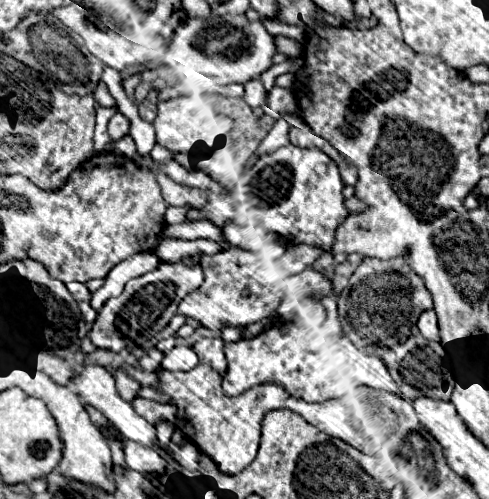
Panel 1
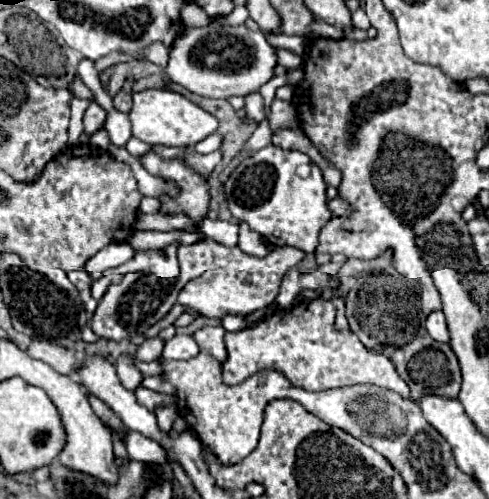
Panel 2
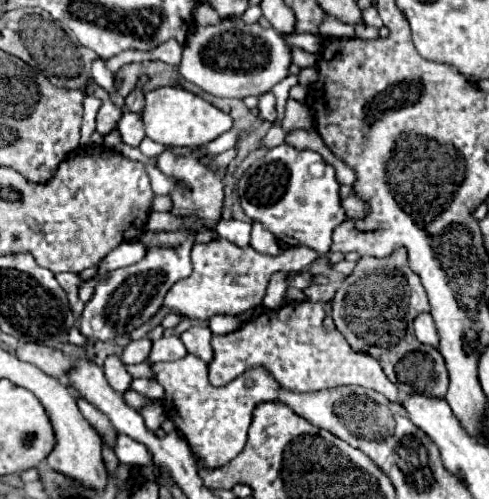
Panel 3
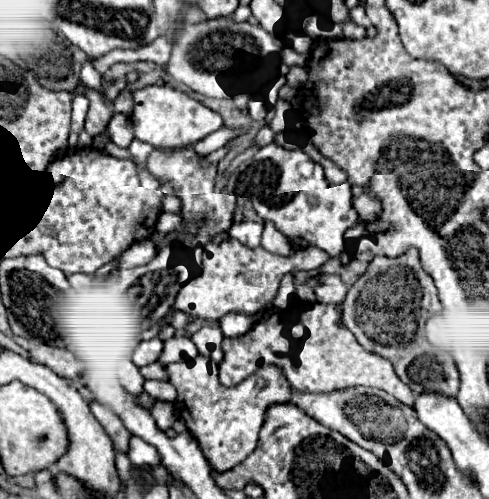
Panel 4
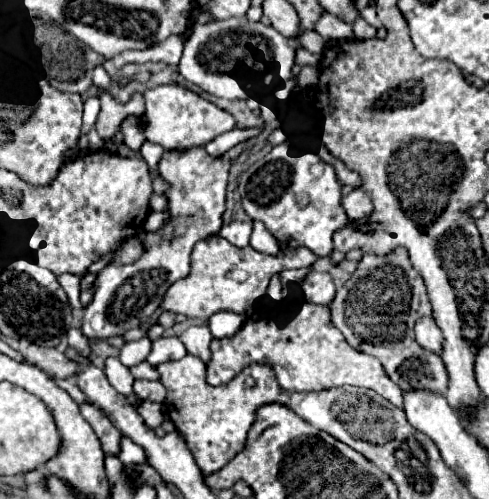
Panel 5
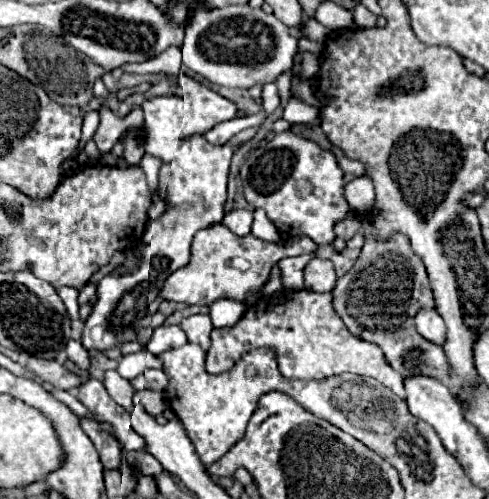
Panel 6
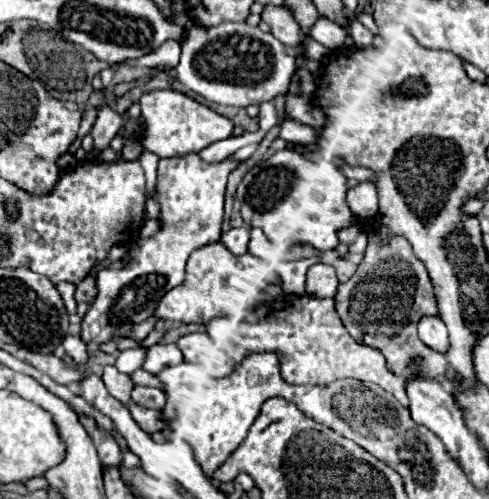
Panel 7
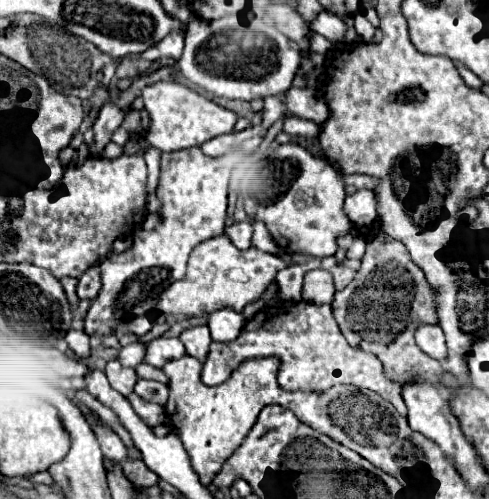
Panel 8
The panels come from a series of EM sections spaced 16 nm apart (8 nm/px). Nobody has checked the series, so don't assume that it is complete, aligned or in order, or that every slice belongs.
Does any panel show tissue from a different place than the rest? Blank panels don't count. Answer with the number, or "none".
none

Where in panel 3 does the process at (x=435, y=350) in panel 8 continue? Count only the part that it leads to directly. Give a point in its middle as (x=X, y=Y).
(x=425, y=329)

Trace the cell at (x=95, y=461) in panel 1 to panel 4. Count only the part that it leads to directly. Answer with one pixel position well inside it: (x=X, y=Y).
(x=90, y=456)

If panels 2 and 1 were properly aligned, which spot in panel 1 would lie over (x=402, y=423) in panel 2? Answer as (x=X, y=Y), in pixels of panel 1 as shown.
(x=393, y=425)

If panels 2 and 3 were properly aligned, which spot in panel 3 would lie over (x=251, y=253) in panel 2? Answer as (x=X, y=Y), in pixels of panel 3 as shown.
(x=264, y=252)

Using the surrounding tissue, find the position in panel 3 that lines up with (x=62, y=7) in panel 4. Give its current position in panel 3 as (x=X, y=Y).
(x=73, y=8)

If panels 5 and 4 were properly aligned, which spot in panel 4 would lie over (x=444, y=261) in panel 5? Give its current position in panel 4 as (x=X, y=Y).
(x=455, y=262)

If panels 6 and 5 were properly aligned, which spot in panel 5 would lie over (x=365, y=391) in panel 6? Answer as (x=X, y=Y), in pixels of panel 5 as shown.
(x=364, y=403)

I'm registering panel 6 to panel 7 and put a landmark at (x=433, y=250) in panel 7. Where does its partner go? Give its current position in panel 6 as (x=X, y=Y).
(x=431, y=244)

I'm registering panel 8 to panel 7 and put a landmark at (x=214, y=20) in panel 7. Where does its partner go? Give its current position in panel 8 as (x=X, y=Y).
(x=217, y=14)

